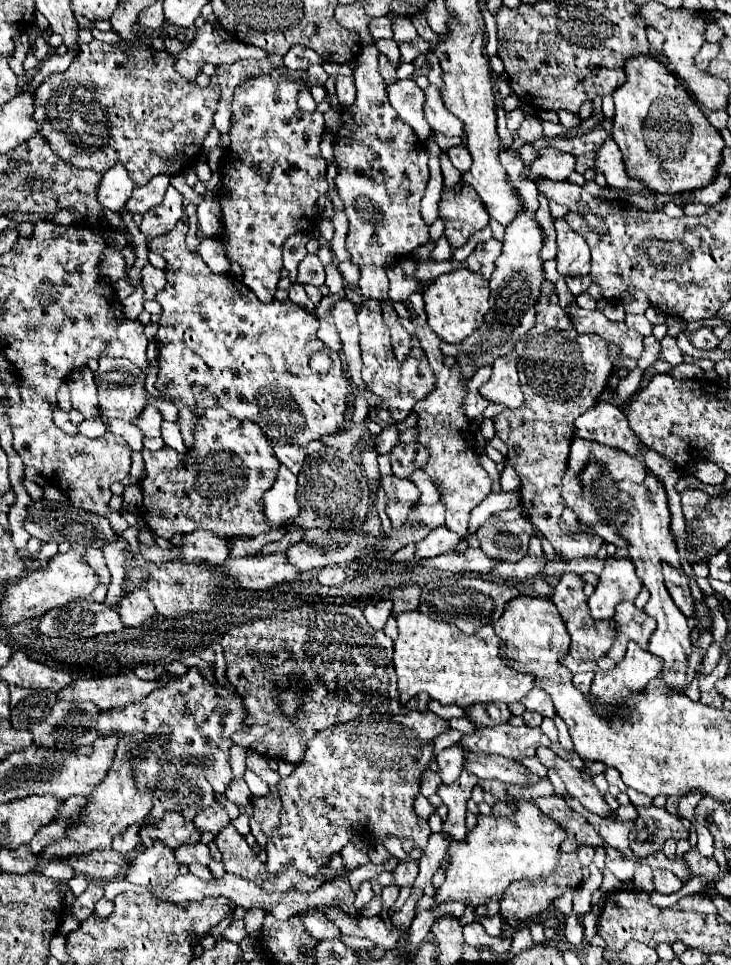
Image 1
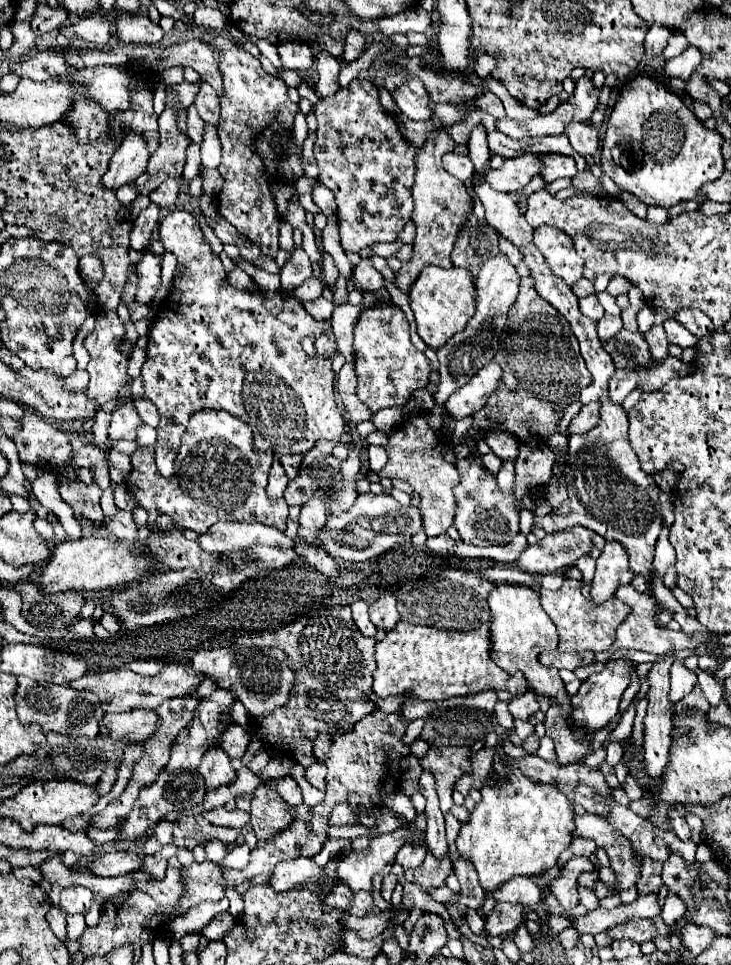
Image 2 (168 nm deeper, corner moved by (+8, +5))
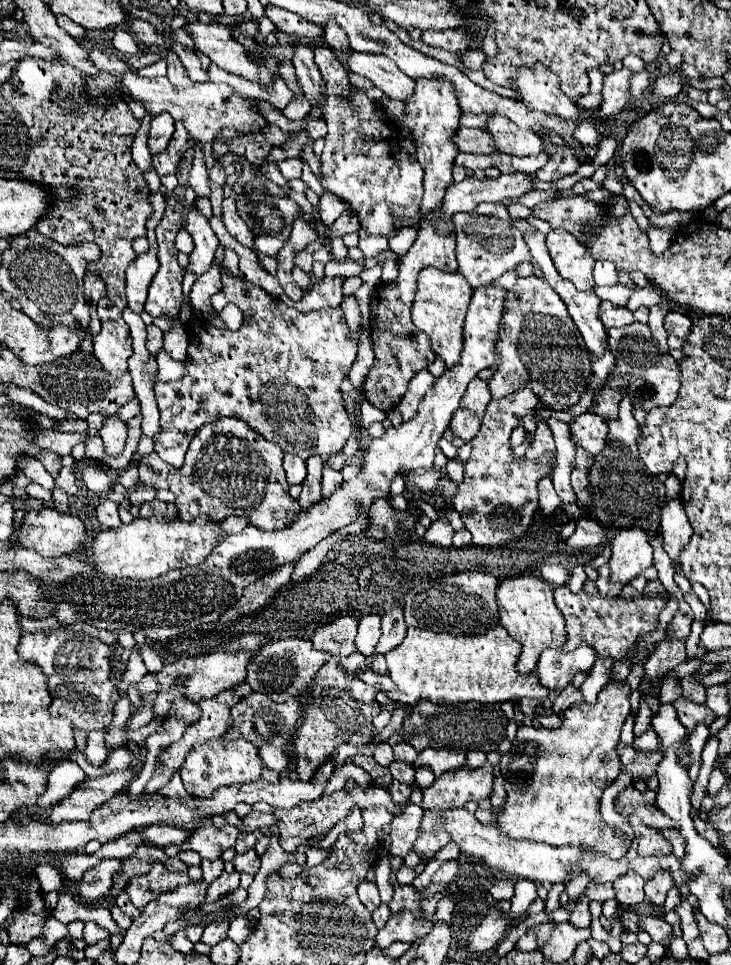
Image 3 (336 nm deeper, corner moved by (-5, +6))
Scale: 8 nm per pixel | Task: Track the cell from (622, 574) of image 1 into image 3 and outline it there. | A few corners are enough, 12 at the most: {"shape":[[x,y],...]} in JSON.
{"shape":[[650,536],[612,540],[610,580],[628,584],[654,564]]}

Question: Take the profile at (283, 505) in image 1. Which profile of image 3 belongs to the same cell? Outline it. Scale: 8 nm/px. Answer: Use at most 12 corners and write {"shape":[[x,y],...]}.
{"shape":[[284,454],[288,484],[302,484],[306,462],[294,454]]}

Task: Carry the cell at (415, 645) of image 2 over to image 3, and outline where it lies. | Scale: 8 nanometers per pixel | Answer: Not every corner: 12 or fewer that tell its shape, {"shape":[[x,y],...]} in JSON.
{"shape":[[408,628],[386,654],[390,700],[414,706],[544,700],[522,646]]}

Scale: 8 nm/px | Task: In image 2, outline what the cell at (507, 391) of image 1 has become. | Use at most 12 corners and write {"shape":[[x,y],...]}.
{"shape":[[487,363],[445,407],[463,419],[485,407],[497,391],[501,367]]}

